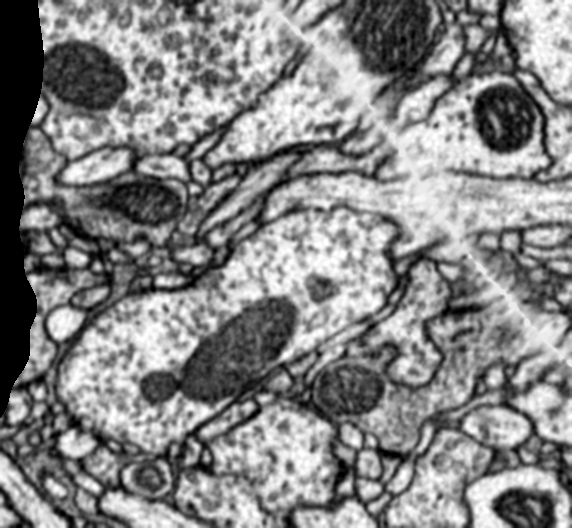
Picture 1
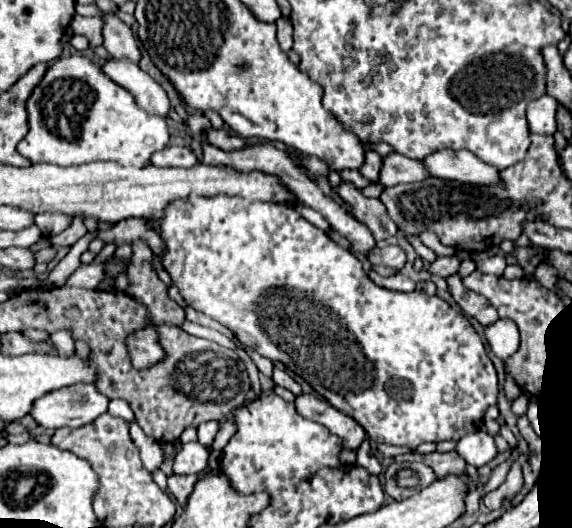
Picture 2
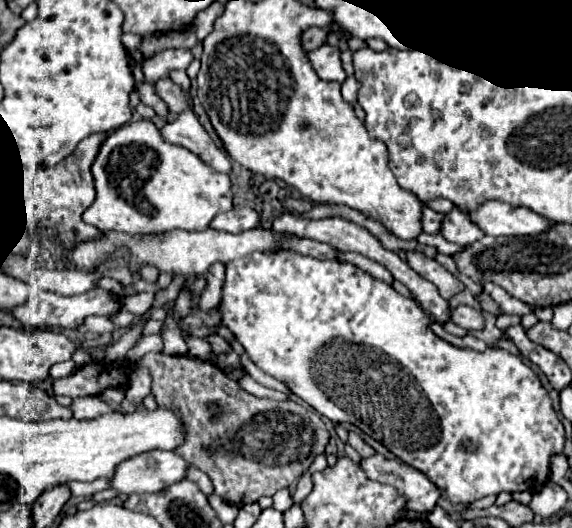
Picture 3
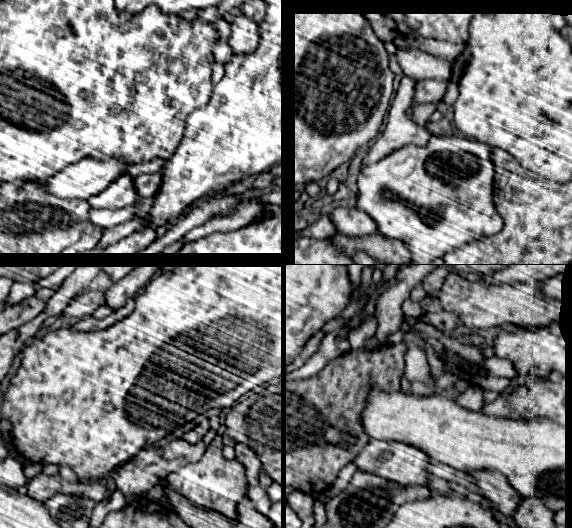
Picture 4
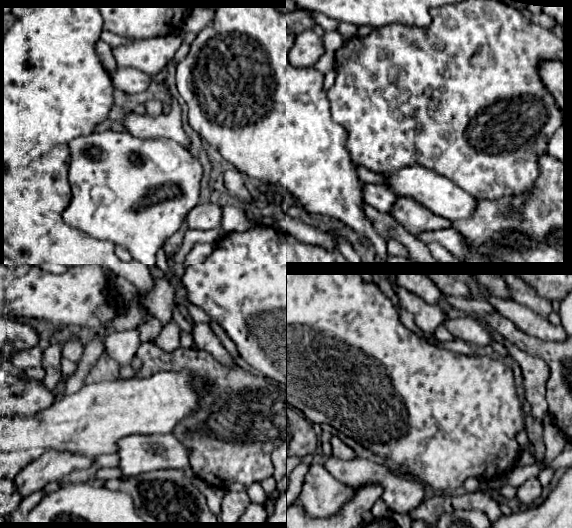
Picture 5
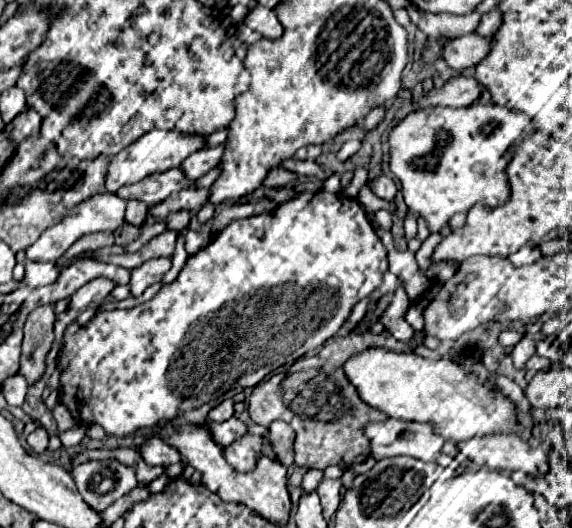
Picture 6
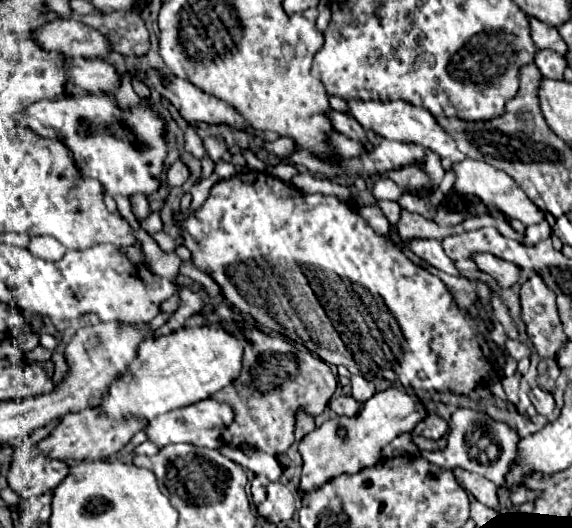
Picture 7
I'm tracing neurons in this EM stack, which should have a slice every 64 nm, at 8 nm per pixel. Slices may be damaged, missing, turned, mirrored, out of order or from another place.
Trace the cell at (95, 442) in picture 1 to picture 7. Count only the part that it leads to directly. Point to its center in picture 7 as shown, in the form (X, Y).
(543, 403)

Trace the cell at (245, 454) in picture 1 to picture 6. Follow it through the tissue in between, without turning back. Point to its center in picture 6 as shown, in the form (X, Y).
(242, 455)

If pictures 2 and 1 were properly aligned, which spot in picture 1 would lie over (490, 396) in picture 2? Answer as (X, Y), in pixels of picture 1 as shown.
(70, 389)

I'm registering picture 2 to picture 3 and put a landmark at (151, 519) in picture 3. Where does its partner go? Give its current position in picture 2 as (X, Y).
(76, 455)

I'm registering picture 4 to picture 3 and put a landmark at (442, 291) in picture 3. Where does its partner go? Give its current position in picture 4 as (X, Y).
(122, 272)

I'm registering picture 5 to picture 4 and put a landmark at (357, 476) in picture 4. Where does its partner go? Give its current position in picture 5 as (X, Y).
(175, 469)

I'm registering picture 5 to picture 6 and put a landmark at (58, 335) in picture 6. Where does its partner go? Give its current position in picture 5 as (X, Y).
(512, 383)

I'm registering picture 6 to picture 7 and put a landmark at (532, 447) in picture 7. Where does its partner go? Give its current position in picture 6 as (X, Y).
(53, 482)

